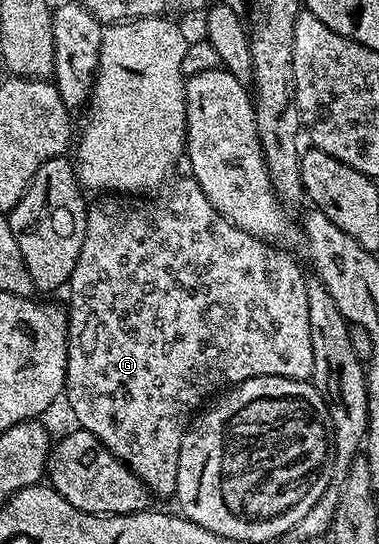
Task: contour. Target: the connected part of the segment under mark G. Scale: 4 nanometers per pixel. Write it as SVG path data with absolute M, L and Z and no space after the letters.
M186 177L181 179L173 187L173 196L169 199L169 211L173 216L170 219L129 219L129 211L125 207L116 207L113 203L108 203L108 198L97 197L97 199L88 204L87 229L83 237L83 249L79 249L79 261L75 261L75 265L69 272L67 280L67 291L69 287L69 307L67 306L67 318L69 321L69 352L67 353L67 373L65 374L65 390L64 398L69 398L69 407L73 410L73 415L77 418L76 426L80 430L91 433L95 438L106 447L112 455L118 459L120 463L125 463L135 474L145 482L145 486L149 488L154 496L169 495L172 496L177 489L177 474L179 473L179 449L183 445L183 437L189 429L190 422L195 412L206 402L204 401L208 395L216 396L218 393L224 392L230 387L236 387L237 384L253 379L257 375L278 375L279 377L287 377L288 379L308 380L313 374L313 359L311 347L311 328L308 321L308 305L307 305L307 285L306 276L301 276L301 267L288 255L285 251L280 251L277 245L272 242L263 240L259 236L253 236L249 232L235 226L227 219L222 219L217 214L216 209L211 205L211 201L207 201L207 197L203 193L203 189L197 184L196 179Z

